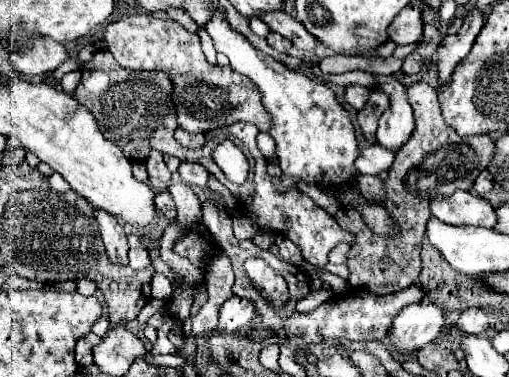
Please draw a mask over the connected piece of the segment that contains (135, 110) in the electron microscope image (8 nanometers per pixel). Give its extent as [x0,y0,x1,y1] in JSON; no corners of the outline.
[74,50,254,206]

